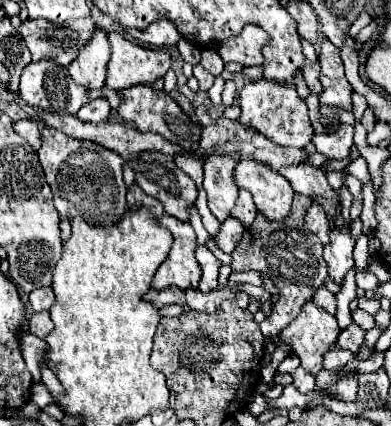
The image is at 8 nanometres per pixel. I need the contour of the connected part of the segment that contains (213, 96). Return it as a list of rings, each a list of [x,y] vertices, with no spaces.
[[[217,76],[215,78],[215,84],[209,88],[209,100],[215,104],[215,106],[219,106],[221,104],[221,94],[223,94],[223,86],[225,86],[225,80],[223,80],[223,76]]]

